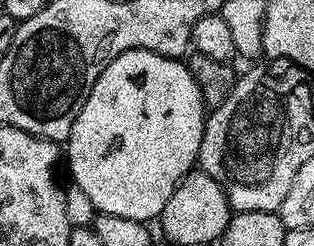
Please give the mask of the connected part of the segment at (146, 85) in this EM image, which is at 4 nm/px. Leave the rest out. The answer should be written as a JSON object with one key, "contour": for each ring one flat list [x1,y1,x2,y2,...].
{"contour":[[129,50,116,56,116,60,112,60,112,64,108,64,108,68,104,68,104,72,100,72,96,84,92,84,92,92,88,92,88,100,84,100,84,108,80,108,80,116,76,116,70,137,64,143,64,158,65,161,66,158,70,161,70,174,74,177,71,178,73,185,84,188,84,196,88,196,88,200,92,200,98,214,124,216,128,220,144,223,149,223,150,218,157,219,161,215,164,204,168,204,168,196,172,196,172,192,178,187,183,176,195,169,207,117,208,107,202,101,200,88,196,84,196,80,192,80,192,72,185,61,177,58,165,58,156,52,147,50]]}

